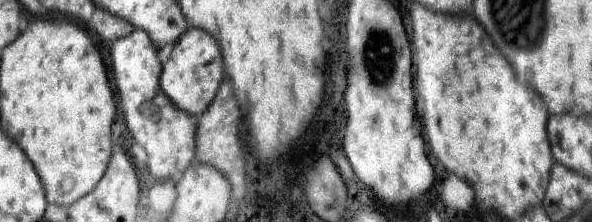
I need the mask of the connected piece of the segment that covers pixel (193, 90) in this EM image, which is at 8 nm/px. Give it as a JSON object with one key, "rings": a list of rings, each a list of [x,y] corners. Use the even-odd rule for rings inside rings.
{"rings":[[[191,29],[186,30],[176,41],[167,63],[162,65],[160,86],[167,99],[179,110],[198,117],[207,111],[209,104],[215,99],[221,79],[223,79],[223,59],[217,41],[201,29]]]}

